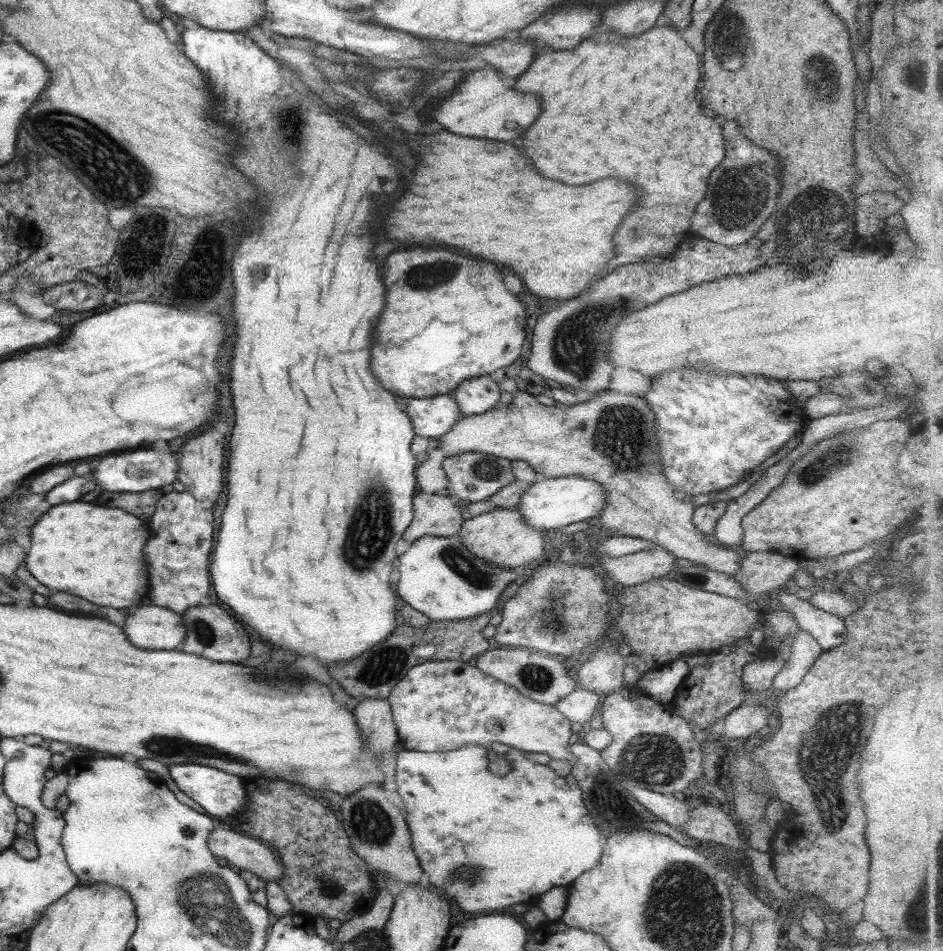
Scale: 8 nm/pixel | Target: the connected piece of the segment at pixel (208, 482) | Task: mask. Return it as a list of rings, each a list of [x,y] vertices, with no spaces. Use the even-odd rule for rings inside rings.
[[[211,428],[201,431],[201,434],[186,440],[181,449],[174,454],[177,458],[178,469],[176,480],[181,482],[185,491],[189,492],[195,500],[209,500],[215,504],[223,488],[223,452],[225,452],[225,438],[223,434]]]

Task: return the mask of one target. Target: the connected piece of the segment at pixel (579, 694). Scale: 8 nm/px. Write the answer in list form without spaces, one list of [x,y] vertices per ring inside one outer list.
[[[577,687],[571,690],[565,698],[555,702],[554,707],[570,722],[577,722],[585,727],[593,718],[595,706],[600,701],[599,694]]]

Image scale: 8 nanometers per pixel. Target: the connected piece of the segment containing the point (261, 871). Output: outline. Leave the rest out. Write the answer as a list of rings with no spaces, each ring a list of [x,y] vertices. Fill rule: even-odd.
[[[214,828],[208,835],[208,850],[215,858],[224,858],[231,868],[236,870],[245,870],[257,876],[265,884],[269,882],[277,883],[284,874],[283,863],[281,859],[273,855],[272,850],[266,845],[247,836],[239,836],[231,830],[223,830],[223,828]]]

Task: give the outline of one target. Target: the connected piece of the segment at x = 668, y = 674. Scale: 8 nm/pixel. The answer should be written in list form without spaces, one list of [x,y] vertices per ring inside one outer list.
[[[675,659],[661,669],[645,671],[643,677],[635,682],[634,687],[657,703],[667,703],[673,700],[675,689],[685,675],[689,673],[686,663]]]

